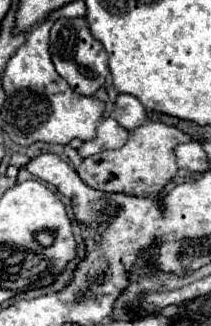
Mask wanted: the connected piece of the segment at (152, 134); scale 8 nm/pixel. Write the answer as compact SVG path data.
M148 121L136 127L134 131L130 131L130 139L124 147L86 157L78 167L78 175L92 189L100 189L108 193L120 191L120 193L132 193L138 197L146 197L150 193L160 191L174 179L178 171L174 149L176 145L188 143L188 141L192 141L192 137L182 133L178 127L158 123L158 121Z

